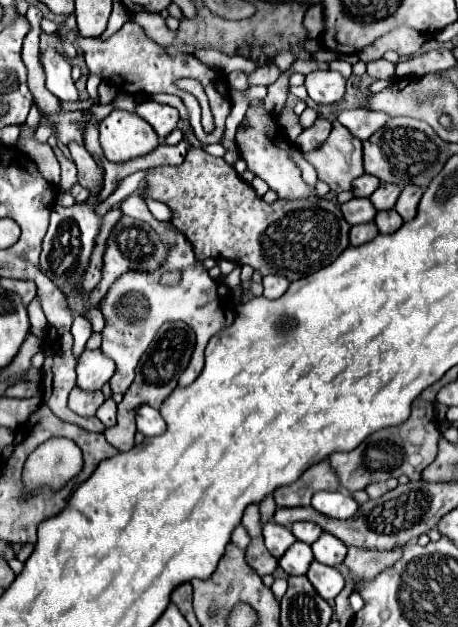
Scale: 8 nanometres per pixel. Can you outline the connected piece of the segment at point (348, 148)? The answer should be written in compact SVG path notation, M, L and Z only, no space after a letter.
M333 121L331 135L317 151L305 155L305 159L317 169L319 179L325 181L333 193L349 191L351 181L363 175L361 141L353 141L351 133L337 121Z

